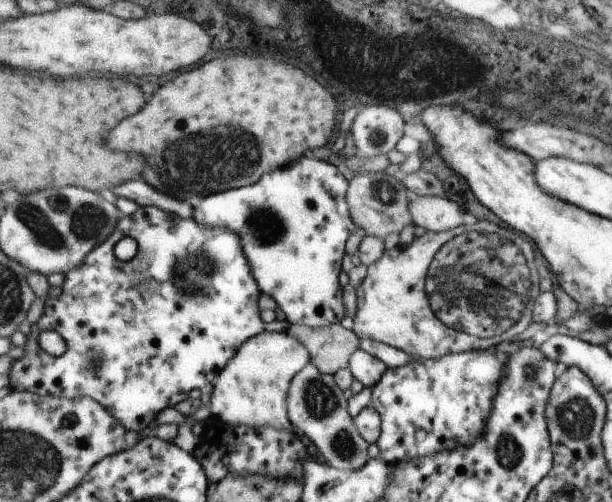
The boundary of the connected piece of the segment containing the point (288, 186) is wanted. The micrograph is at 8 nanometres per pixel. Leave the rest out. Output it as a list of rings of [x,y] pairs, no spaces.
[[[303,156],[294,164],[264,176],[260,184],[228,190],[216,196],[206,198],[196,208],[196,220],[210,228],[232,228],[242,236],[246,256],[254,268],[262,292],[272,294],[287,315],[287,321],[293,324],[324,328],[340,324],[348,312],[344,304],[344,286],[342,286],[342,268],[346,260],[346,246],[350,234],[358,231],[352,222],[352,209],[349,204],[350,181],[340,172],[338,166],[322,160]]]

